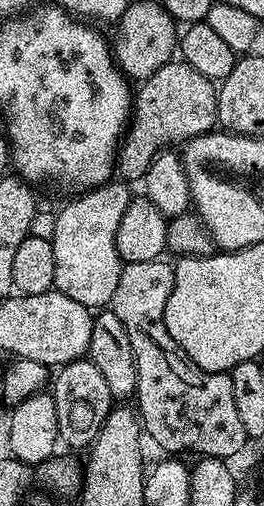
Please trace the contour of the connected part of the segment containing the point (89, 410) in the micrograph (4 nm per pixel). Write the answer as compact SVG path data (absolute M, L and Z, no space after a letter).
M82 359L60 366L52 378L51 392L53 402L55 403L55 415L59 423L58 438L64 444L66 441L73 449L82 448L81 450L84 450L86 447L92 445L93 440L99 435L99 431L103 427L110 409L114 408L115 405L115 398L111 395L111 391L107 387L107 382L103 379L103 374L96 369L95 363L91 363L87 359Z

